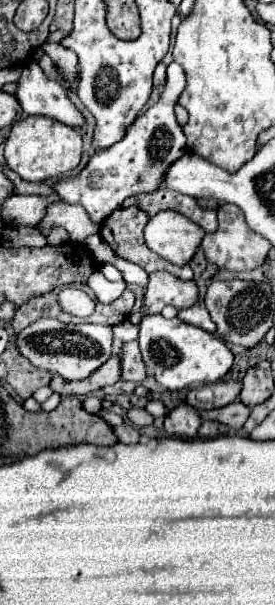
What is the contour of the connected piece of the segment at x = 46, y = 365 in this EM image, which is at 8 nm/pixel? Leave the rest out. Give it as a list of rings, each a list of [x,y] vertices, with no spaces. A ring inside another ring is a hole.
[[[38,319],[16,337],[16,347],[38,369],[46,369],[68,381],[86,379],[112,355],[112,327],[94,323],[62,323],[56,319]]]

